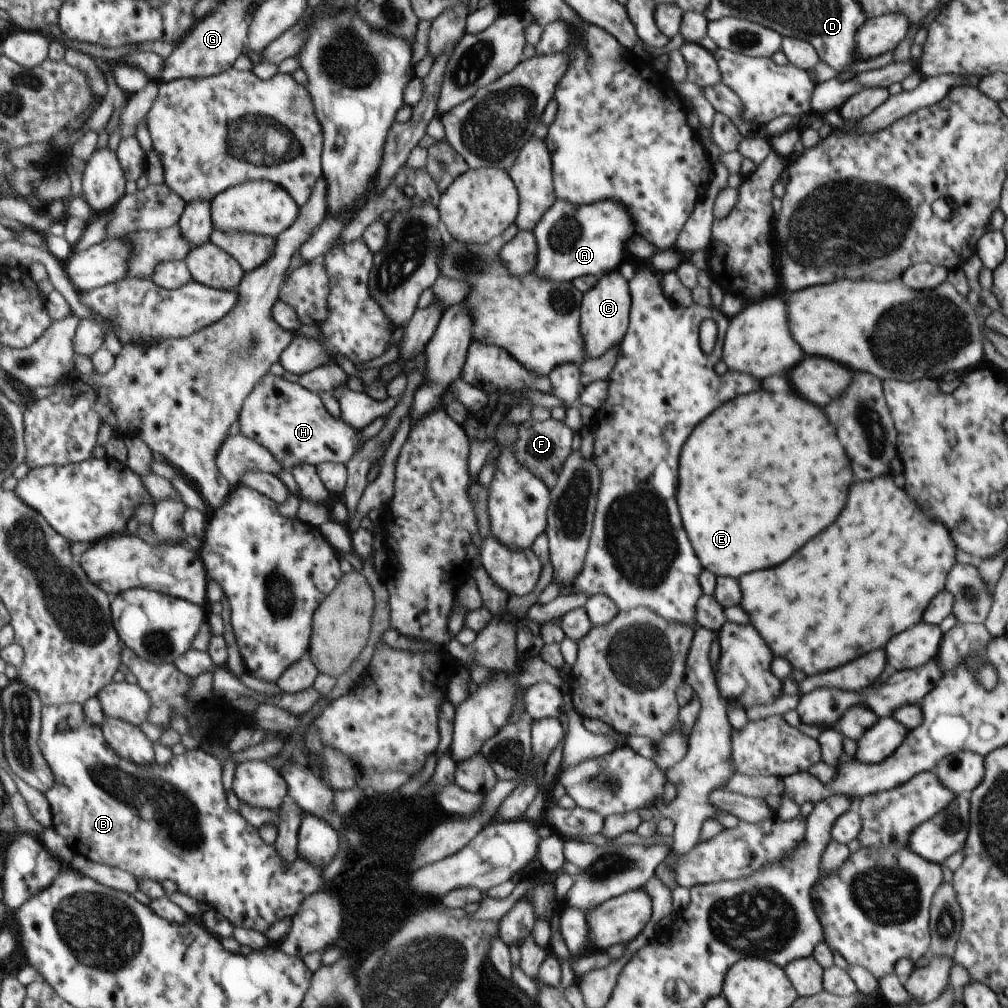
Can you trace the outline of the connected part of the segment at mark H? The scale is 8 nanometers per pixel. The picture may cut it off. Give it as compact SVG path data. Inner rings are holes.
M272 373L260 380L259 386L247 400L240 425L242 433L269 448L282 466L291 472L296 466L302 466L302 464L311 464L312 466L321 466L322 463L330 462L348 464L360 452L363 444L360 440L361 430L356 430L354 426L348 424L344 417L332 416L320 394L308 390L302 386L302 383L290 382L283 375Z

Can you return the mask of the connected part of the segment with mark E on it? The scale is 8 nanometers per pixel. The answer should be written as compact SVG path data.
M756 390L752 394L740 396L740 400L728 402L728 404L724 404L724 408L718 408L716 412L712 412L712 416L708 416L708 420L704 420L704 424L700 424L700 428L694 428L694 432L688 436L688 444L684 444L684 452L680 452L680 492L676 492L676 502L680 504L680 516L684 516L684 530L688 532L688 538L692 540L692 548L696 548L696 556L700 556L700 564L704 564L704 568L716 576L730 576L738 579L746 572L782 564L800 546L804 546L812 536L816 536L818 532L828 528L846 504L846 494L848 494L850 482L852 482L850 462L834 434L834 428L824 418L824 414L818 406L802 400L800 392L770 394L766 390Z

